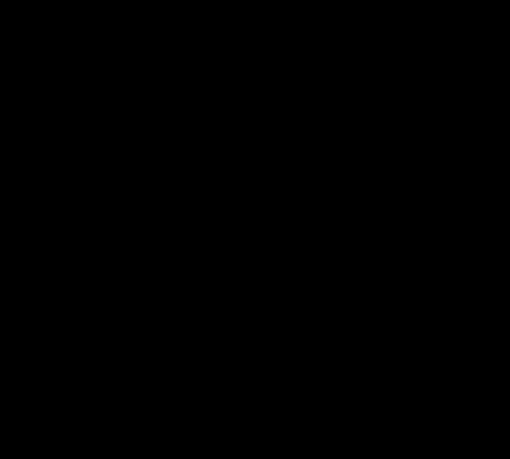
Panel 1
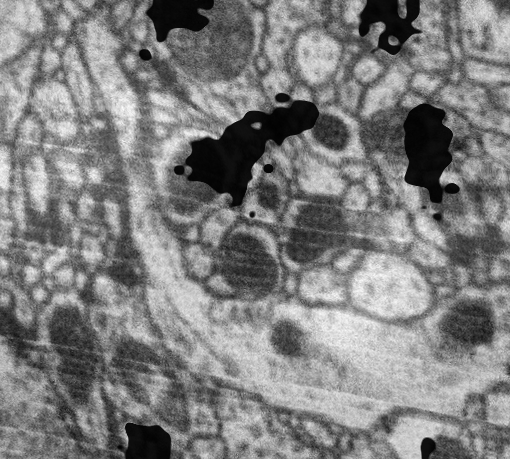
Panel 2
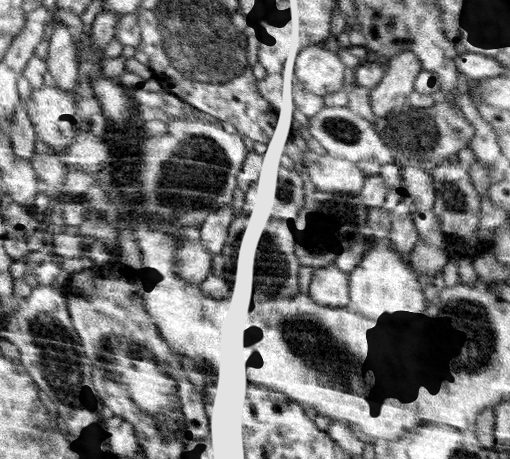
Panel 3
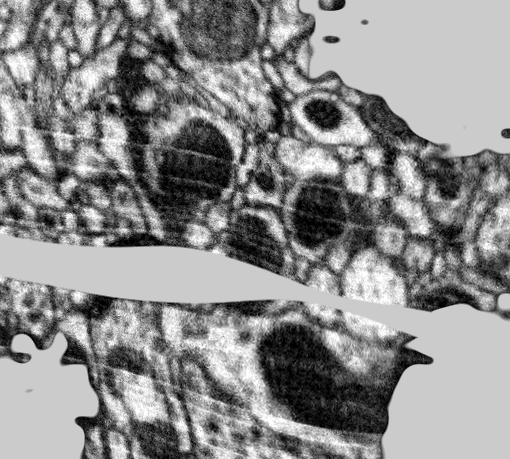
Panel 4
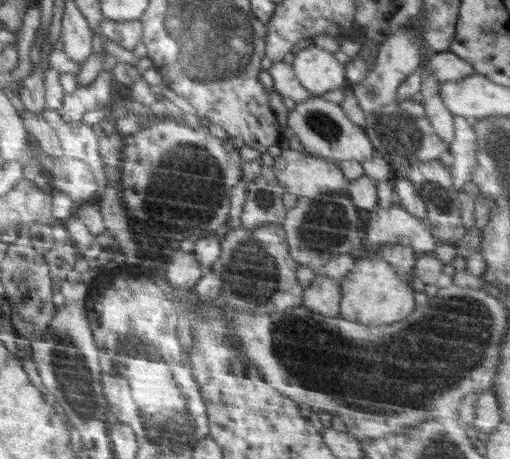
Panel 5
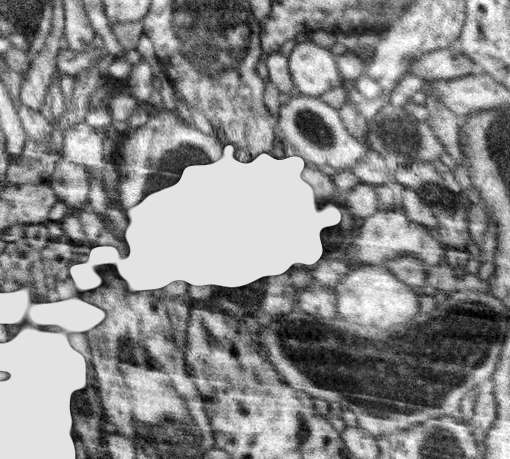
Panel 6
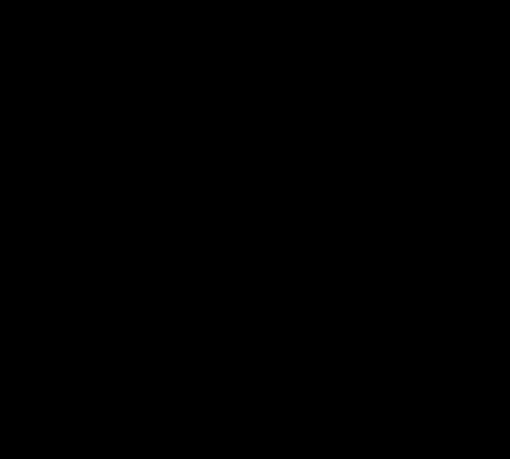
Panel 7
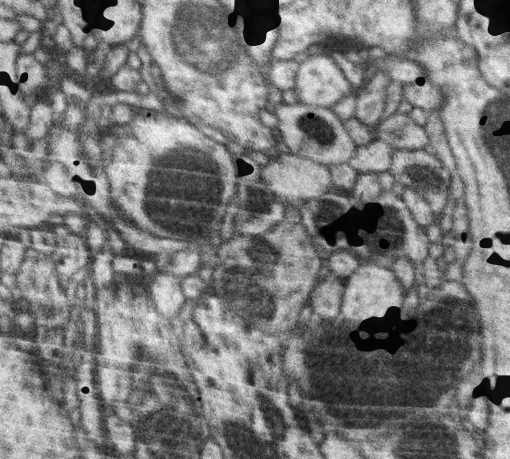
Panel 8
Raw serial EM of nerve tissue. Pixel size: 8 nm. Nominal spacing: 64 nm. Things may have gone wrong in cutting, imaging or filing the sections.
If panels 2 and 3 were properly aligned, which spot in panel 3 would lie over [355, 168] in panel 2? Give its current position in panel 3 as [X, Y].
[374, 162]

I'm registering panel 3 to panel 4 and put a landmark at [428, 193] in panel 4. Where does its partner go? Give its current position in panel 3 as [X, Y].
[436, 208]

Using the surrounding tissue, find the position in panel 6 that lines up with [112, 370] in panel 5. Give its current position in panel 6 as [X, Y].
[110, 377]

